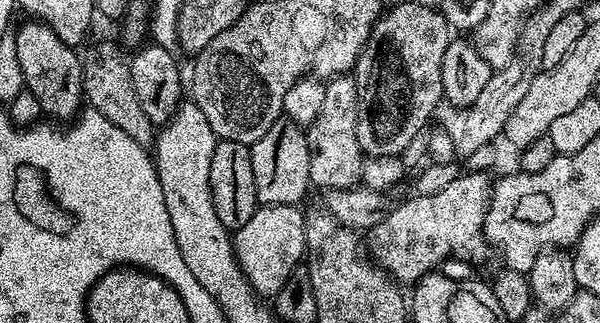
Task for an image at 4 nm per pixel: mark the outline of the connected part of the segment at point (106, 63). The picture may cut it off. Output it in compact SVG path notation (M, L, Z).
M92 42L85 47L87 50L82 63L82 93L89 109L100 112L100 116L108 116L108 120L112 120L112 124L116 124L120 132L132 136L136 144L140 144L143 148L153 147L156 123L148 120L148 116L144 116L144 108L140 108L140 100L136 100L136 88L132 88L130 64L125 57L122 59L119 43Z

